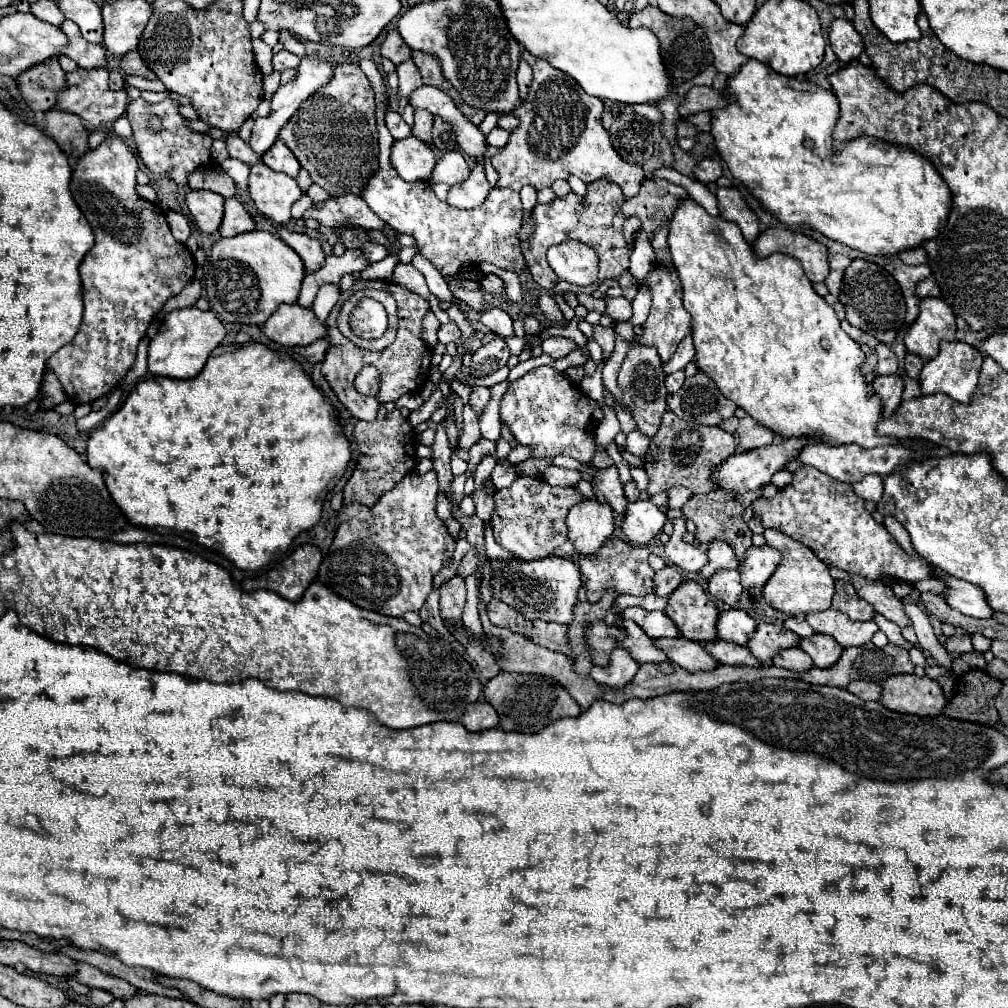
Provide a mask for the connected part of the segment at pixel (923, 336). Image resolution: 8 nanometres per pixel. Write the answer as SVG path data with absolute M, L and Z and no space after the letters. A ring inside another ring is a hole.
M923 298L919 304L919 316L905 334L905 346L911 354L923 360L931 360L939 352L943 340L955 340L957 316L939 298Z

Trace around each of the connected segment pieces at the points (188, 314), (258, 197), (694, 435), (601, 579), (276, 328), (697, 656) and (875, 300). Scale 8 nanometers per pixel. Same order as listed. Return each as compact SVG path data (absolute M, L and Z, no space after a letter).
M195 306L175 310L165 318L159 332L149 344L149 370L157 376L167 378L195 378L203 370L213 348L217 348L223 338L225 328L211 310L203 312Z
M257 164L251 168L249 194L261 214L283 226L289 224L291 206L299 200L299 194L303 194L303 190L295 178L273 172L265 164Z
M667 410L663 414L659 432L653 436L653 442L645 454L645 470L649 474L649 494L665 492L667 488L673 486L685 486L693 494L713 492L717 486L713 482L711 472L733 454L735 454L733 434L721 430L719 426L687 424L671 410Z
M611 536L597 554L579 556L579 570L581 570L581 580L585 580L585 586L587 586L587 600L597 602L607 592L613 592L615 598L625 594L645 598L647 594L651 594L655 588L653 586L655 570L647 562L649 554L651 552L647 546L635 546L635 544L623 542L621 538Z
M281 304L261 330L269 340L291 348L307 346L327 336L327 324L321 322L311 308L299 304Z
M659 638L655 644L669 656L671 662L679 664L687 672L711 670L719 666L719 662L699 642L687 638Z
M895 256L887 258L865 258L855 260L847 270L843 278L843 290L839 296L841 304L847 310L847 322L855 328L861 328L863 332L875 336L879 342L891 346L901 332L903 326L903 294L899 284L895 284Z

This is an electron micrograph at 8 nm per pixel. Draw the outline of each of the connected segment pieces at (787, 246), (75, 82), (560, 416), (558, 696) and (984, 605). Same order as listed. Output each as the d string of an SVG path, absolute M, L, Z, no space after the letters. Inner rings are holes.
M767 228L755 240L753 250L761 258L773 252L797 258L803 264L803 270L811 282L823 282L831 270L827 248L821 242L805 236L803 232L793 232L787 228Z
M79 68L77 72L67 74L67 90L59 94L57 108L81 116L87 122L85 124L87 130L95 130L103 122L117 120L127 108L127 88L111 92L109 86L107 86L107 80L109 80L109 72L105 68L97 68L97 70Z
M541 366L509 384L501 398L501 422L511 430L519 444L531 448L531 458L555 458L563 454L581 464L589 464L597 448L593 410L599 406L597 400L585 396L563 372Z
M499 672L495 678L491 678L483 686L483 696L497 710L499 720L501 720L499 726L503 730L513 730L513 732L523 732L523 734L539 732L559 718L581 714L579 704L571 698L571 694L561 684L539 674Z
M937 568L933 574L949 584L949 590L945 592L945 602L951 608L959 610L965 616L973 616L973 618L993 618L995 610L989 608L987 596L979 586L965 582L965 580L957 580L953 576L947 576L945 572L941 572Z

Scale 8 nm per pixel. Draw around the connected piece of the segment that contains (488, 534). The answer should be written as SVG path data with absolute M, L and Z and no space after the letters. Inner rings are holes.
M485 524L485 548L487 548L487 558L491 558L491 560L521 560L495 542L489 524Z

